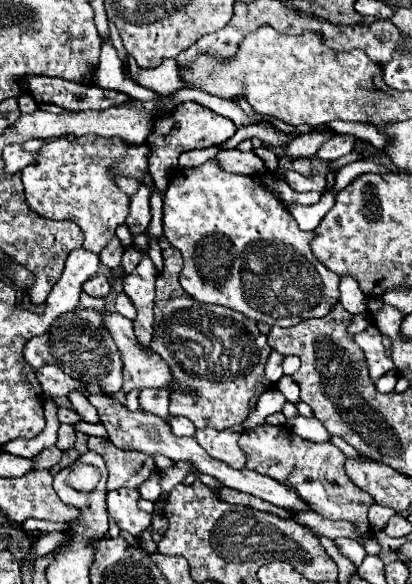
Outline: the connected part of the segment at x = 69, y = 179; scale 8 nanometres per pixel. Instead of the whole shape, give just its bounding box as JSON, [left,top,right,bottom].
[20,136,148,254]

